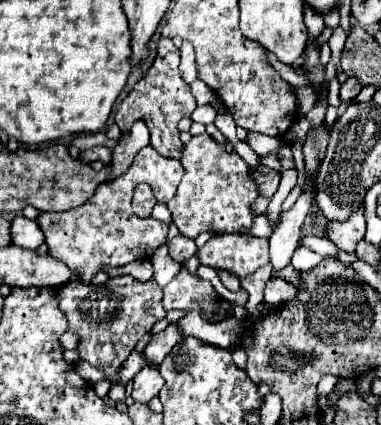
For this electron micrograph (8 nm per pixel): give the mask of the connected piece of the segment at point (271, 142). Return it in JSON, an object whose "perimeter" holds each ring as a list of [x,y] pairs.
{"perimeter":[[[247,133],[247,145],[257,153],[257,155],[269,155],[269,153],[279,153],[283,141],[281,137],[269,137],[263,133]]]}

